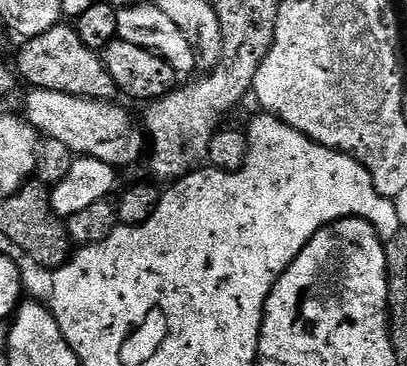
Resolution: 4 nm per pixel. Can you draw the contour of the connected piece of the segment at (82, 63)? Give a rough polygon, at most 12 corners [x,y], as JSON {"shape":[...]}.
{"shape":[[69,23],[29,37],[16,72],[35,89],[115,99],[101,55]]}

